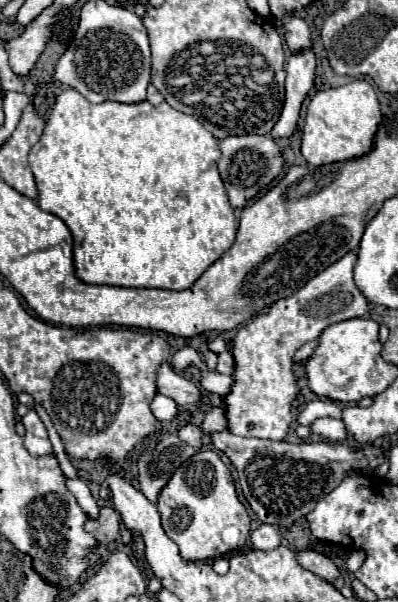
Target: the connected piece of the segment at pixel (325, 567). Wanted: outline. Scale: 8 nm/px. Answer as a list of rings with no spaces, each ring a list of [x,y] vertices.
[[[300,550],[300,552],[296,552],[296,560],[300,562],[302,568],[306,568],[306,570],[318,574],[320,578],[324,578],[324,580],[340,586],[340,570],[324,554],[320,554],[316,550]]]

